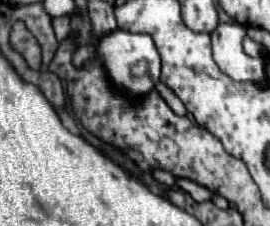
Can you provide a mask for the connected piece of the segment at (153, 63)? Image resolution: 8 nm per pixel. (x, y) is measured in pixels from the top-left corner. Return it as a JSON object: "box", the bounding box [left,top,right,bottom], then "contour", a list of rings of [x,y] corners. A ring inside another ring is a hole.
{"box":[98,30,160,98],"contour":[[[114,30],[112,34],[108,34],[100,40],[98,56],[104,60],[108,76],[116,84],[116,88],[124,88],[124,92],[128,92],[128,96],[132,96],[132,98],[138,98],[138,96],[144,96],[146,92],[150,92],[160,78],[160,56],[156,52],[156,46],[154,46],[152,38],[146,36],[146,34],[130,34],[126,30]],[[142,60],[148,62],[150,70],[144,76],[136,78],[136,76],[132,76],[130,68],[136,62],[142,62]]]}

